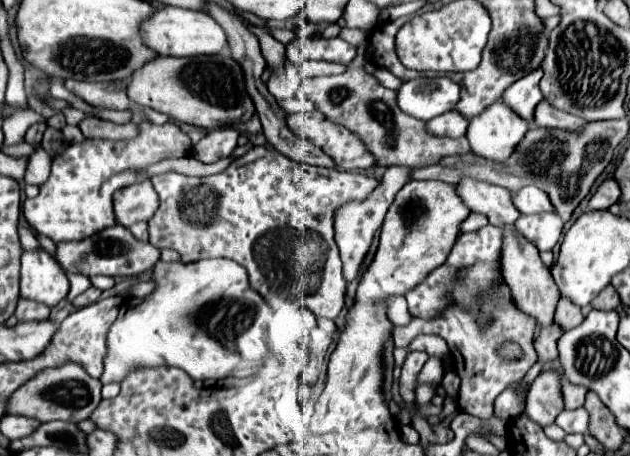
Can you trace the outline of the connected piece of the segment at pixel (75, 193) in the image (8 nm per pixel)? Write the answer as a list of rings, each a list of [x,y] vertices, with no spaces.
[[[171,121],[165,125],[139,123],[139,133],[133,139],[85,139],[83,143],[68,144],[61,155],[53,158],[51,174],[39,187],[39,195],[25,199],[23,213],[31,229],[51,237],[55,243],[85,239],[117,223],[113,212],[115,191],[149,179],[145,173],[149,165],[189,155],[193,155],[189,135]]]

